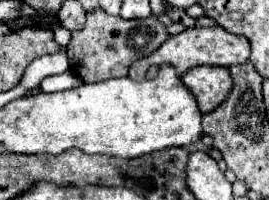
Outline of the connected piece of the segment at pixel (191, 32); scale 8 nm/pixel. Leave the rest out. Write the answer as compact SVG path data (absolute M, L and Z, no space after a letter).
M212 26L212 28L186 28L178 36L170 36L156 52L152 52L148 58L142 58L140 62L134 62L130 66L130 78L132 80L144 80L146 72L150 66L160 66L160 64L170 64L176 68L176 72L182 76L186 70L194 66L234 66L234 64L244 64L248 62L250 56L250 42L246 36L230 34L222 26Z

